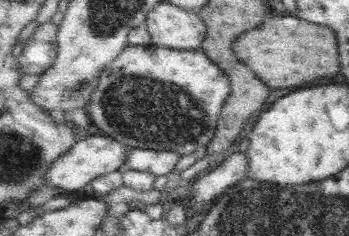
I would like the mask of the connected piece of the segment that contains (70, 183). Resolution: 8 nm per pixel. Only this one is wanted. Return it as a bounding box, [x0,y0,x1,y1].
[48,131,130,191]

